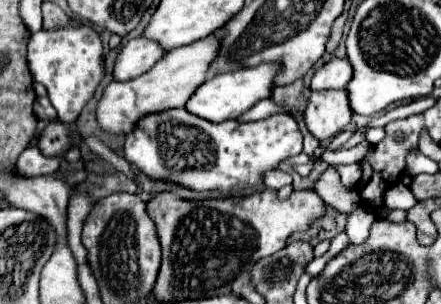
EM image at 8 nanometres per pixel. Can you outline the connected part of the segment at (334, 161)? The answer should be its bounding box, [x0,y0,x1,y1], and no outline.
[322,140,370,166]

